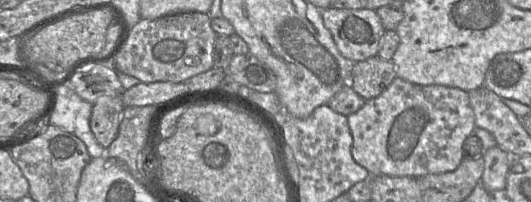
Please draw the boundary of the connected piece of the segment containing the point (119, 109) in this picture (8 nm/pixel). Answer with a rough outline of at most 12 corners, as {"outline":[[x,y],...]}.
{"outline":[[101,96],[92,104],[90,128],[107,149],[117,136],[121,96]]}

